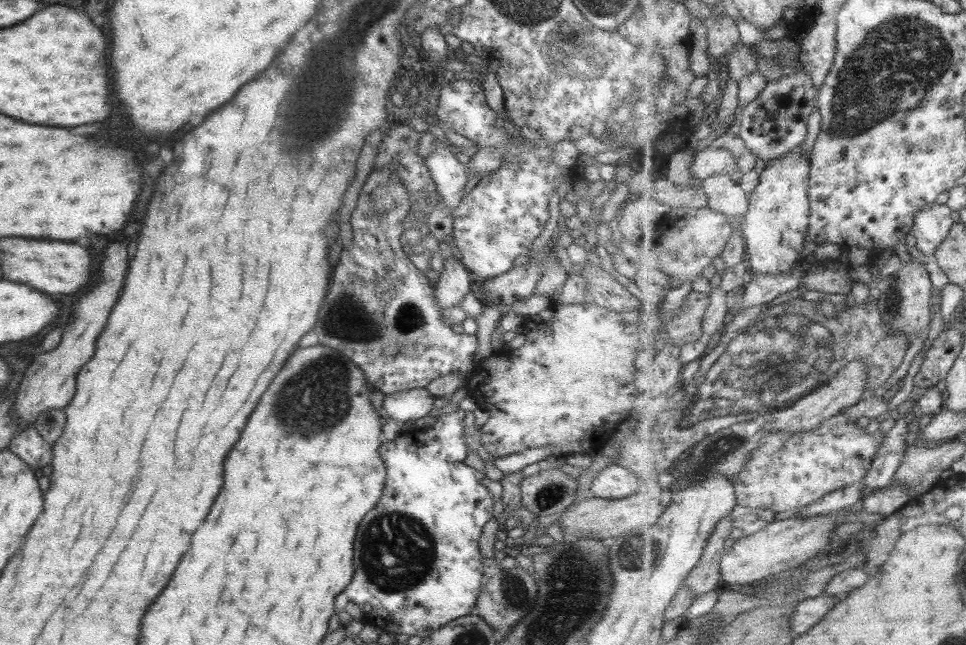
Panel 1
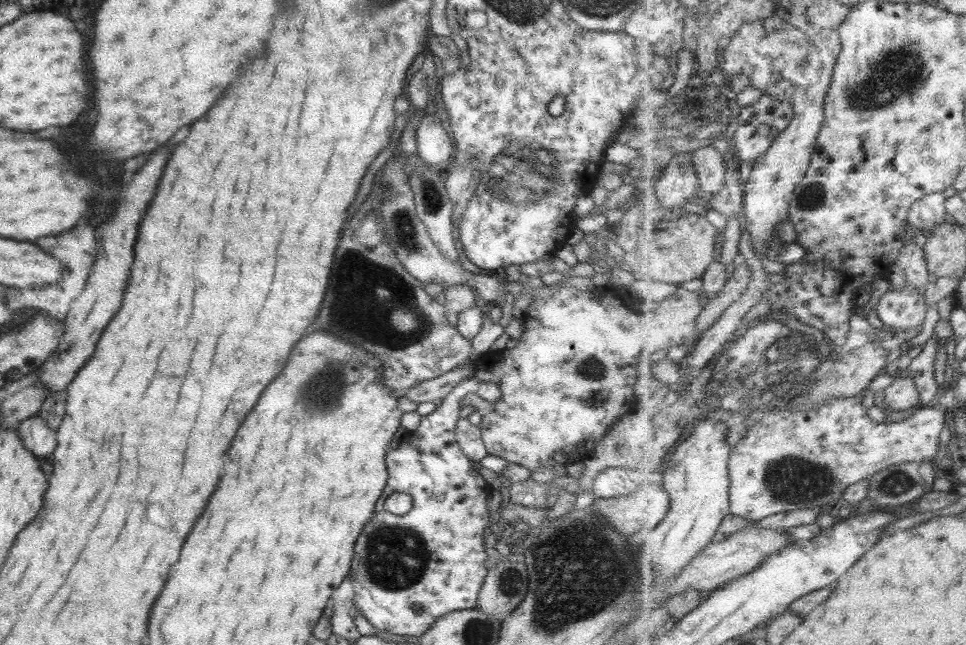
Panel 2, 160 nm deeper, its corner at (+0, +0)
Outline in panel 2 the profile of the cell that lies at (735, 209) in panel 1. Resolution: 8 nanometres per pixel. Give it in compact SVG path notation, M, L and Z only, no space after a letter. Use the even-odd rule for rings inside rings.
M710 143L692 151L694 169L705 197L721 192L726 181L727 168L724 155Z

